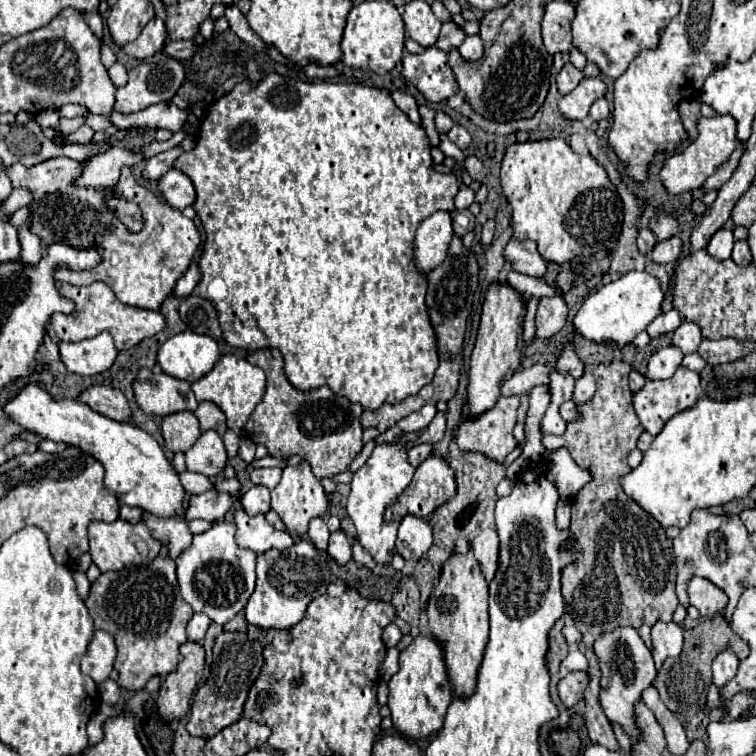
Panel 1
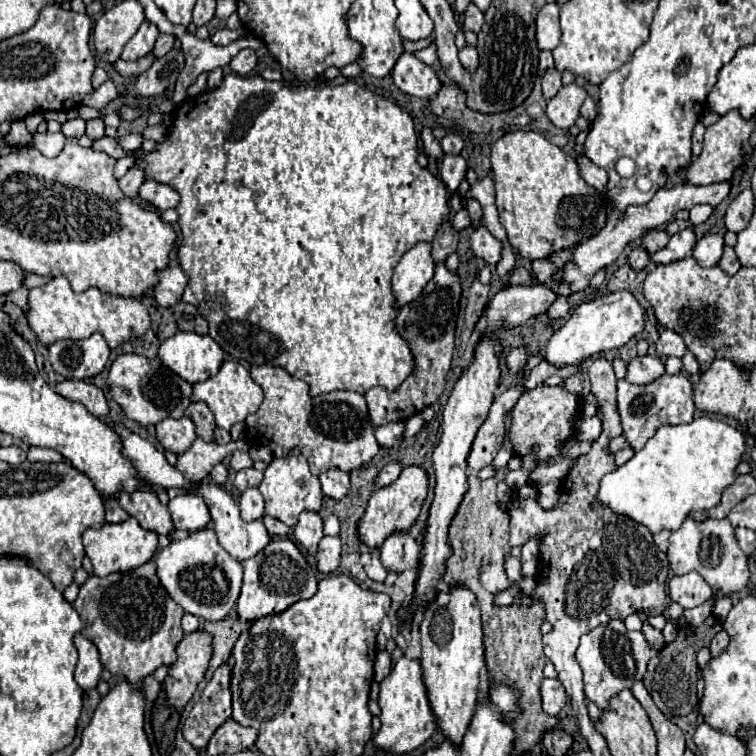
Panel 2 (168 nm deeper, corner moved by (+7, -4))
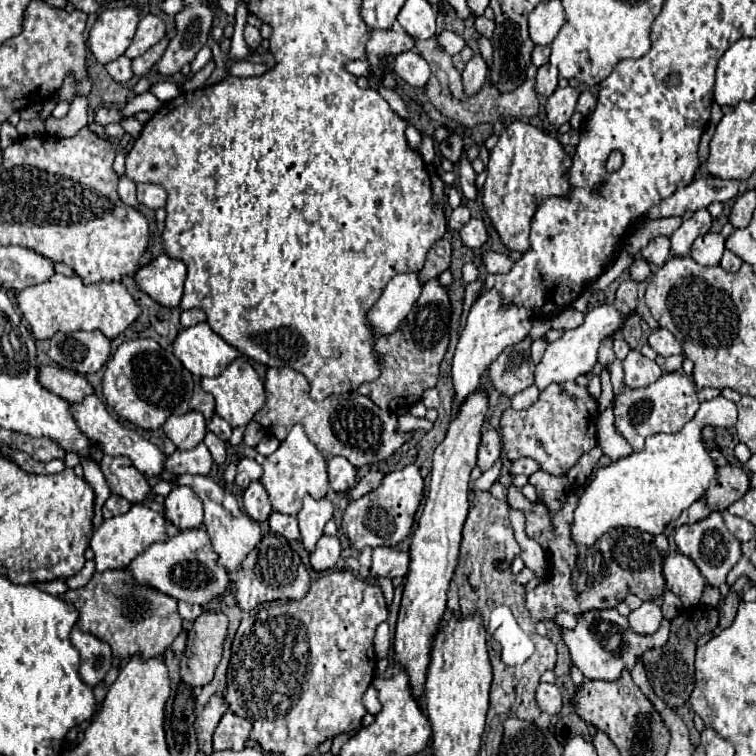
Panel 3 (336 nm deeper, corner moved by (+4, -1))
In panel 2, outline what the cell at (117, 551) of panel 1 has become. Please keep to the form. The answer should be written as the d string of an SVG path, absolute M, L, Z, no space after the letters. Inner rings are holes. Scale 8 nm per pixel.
M128 518L126 522L118 522L118 524L104 524L102 528L94 530L86 530L84 532L84 548L86 548L86 556L92 560L94 566L94 574L96 576L108 576L112 572L128 572L134 570L136 566L142 566L144 562L148 562L156 548L158 548L158 534L152 530L144 530L136 518Z

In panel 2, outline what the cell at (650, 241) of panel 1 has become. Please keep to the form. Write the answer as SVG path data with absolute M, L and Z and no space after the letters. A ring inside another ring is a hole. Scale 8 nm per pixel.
M636 246L636 248L630 252L628 262L630 262L630 268L632 268L632 270L640 272L640 270L644 270L644 268L650 264L650 256L648 256L648 252L646 252L642 246Z

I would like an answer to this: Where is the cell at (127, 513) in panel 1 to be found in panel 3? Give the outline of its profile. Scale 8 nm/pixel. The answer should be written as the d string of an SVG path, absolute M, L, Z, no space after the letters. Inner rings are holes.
M111 495L105 505L103 505L103 519L111 519L111 517L117 517L117 515L123 515L131 509L131 503L119 495Z

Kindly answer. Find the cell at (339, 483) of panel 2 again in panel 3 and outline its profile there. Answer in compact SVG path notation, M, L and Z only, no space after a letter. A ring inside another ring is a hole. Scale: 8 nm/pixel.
M343 457L329 461L329 485L335 493L343 493L355 485L357 469Z

